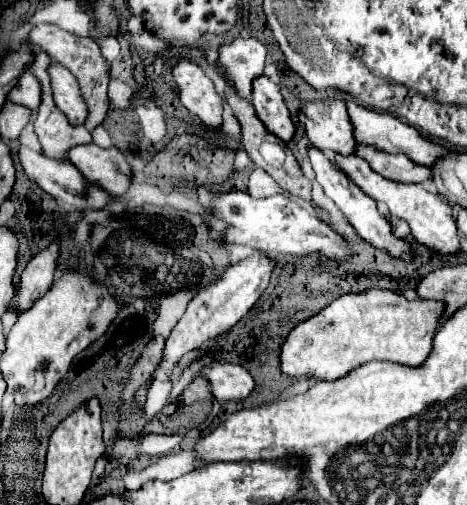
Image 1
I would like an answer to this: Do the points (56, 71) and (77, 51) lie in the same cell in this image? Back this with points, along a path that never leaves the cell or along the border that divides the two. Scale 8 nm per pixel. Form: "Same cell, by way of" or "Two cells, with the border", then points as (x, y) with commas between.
Two cells, with the border (52, 61), (67, 68), (77, 79), (88, 112), (84, 125)

